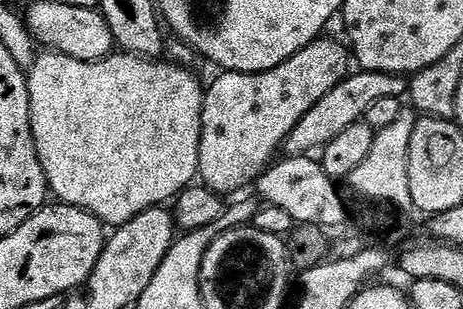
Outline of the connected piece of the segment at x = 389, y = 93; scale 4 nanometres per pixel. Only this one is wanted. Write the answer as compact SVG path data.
M370 70L350 73L349 77L335 88L331 88L331 92L327 92L327 96L323 96L323 100L319 100L319 104L315 104L315 108L311 108L311 112L307 112L303 120L299 120L299 124L295 124L295 128L285 141L284 153L289 156L312 155L327 144L331 144L331 140L335 140L335 136L341 135L346 128L351 128L351 124L362 121L365 117L365 110L371 108L375 100L404 99L408 92L408 81L400 74L371 72Z

